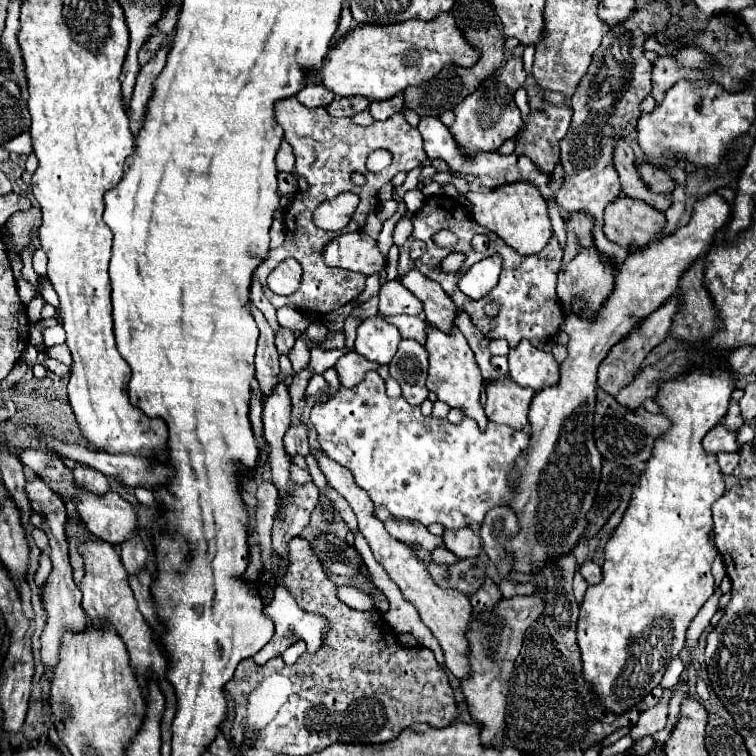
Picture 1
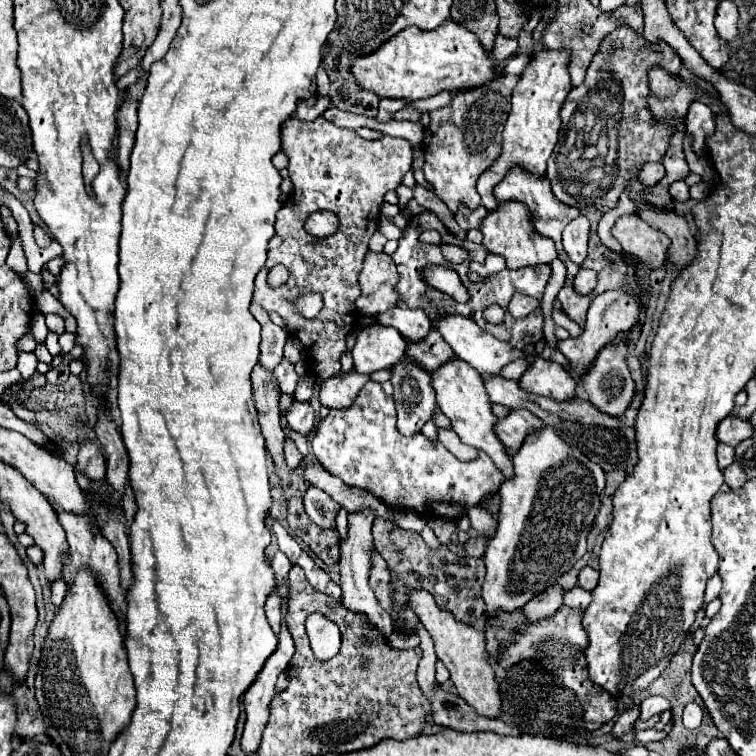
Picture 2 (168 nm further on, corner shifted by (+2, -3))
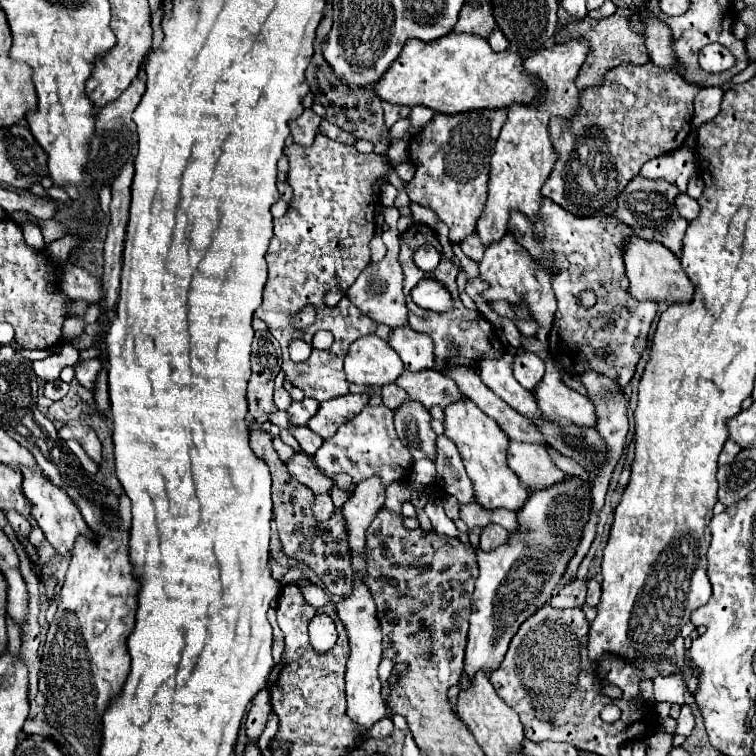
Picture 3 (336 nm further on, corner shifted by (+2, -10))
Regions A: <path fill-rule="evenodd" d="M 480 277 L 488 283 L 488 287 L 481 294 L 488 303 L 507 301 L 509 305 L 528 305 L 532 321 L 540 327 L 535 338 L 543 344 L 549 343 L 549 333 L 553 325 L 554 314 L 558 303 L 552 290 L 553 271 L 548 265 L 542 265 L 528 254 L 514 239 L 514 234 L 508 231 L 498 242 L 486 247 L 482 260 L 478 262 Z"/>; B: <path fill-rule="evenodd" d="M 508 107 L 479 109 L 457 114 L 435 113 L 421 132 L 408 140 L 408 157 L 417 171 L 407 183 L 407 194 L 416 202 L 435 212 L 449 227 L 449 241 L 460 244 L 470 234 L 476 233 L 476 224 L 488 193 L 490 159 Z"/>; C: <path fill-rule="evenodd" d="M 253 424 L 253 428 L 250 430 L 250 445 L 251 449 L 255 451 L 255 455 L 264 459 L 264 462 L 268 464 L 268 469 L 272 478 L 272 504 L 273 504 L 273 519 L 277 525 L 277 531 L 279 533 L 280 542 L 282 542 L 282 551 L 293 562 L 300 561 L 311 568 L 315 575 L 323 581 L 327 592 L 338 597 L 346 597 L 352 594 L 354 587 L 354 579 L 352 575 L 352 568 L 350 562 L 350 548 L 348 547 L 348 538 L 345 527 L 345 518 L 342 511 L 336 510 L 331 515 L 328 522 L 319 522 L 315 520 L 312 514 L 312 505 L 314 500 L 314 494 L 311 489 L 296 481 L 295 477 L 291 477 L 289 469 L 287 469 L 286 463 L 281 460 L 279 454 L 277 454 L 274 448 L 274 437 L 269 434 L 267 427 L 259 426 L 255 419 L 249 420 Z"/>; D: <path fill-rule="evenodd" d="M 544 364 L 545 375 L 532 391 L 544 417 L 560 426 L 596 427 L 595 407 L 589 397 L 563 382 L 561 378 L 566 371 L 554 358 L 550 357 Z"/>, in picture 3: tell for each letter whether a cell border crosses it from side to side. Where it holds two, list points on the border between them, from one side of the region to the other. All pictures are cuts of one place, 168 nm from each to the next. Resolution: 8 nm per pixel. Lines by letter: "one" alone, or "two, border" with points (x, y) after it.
A: one
B: one
C: one
D: one

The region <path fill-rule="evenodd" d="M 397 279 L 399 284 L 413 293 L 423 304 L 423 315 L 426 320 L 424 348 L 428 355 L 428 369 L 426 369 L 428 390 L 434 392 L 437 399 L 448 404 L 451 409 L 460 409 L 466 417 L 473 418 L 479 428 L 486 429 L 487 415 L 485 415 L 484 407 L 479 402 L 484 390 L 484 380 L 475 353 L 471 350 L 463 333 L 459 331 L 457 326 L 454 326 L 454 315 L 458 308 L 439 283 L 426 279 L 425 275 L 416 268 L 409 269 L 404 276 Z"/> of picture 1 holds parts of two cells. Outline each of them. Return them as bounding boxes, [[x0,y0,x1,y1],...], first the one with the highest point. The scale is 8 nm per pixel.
[[397,268,457,331],[424,323,487,429]]

